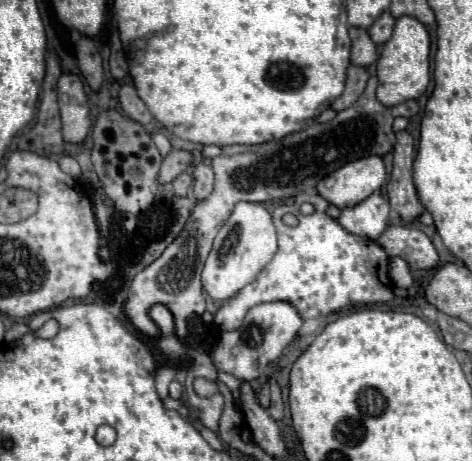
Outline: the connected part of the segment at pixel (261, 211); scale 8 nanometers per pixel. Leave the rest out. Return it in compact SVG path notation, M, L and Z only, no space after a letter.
M238 202L232 216L220 228L208 260L202 270L204 290L214 300L228 300L238 294L248 282L256 278L260 268L264 268L276 254L276 228L272 214L258 202Z

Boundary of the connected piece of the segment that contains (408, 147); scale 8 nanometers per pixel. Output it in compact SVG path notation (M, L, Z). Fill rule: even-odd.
M396 132L394 166L386 190L390 206L402 216L404 222L412 222L424 210L412 180L412 162L414 162L414 138L408 132Z

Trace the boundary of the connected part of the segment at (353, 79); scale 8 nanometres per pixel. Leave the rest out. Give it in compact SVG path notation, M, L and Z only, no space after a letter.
M350 66L350 68L348 68L346 90L344 90L344 94L342 94L340 98L334 100L332 108L334 108L334 110L350 108L350 106L360 98L360 94L364 92L366 82L368 82L368 70L362 68L362 66Z

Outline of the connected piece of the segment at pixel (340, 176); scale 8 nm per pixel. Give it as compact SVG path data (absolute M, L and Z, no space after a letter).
M366 156L338 168L330 178L316 184L322 198L338 208L366 200L386 182L386 166L380 156Z

